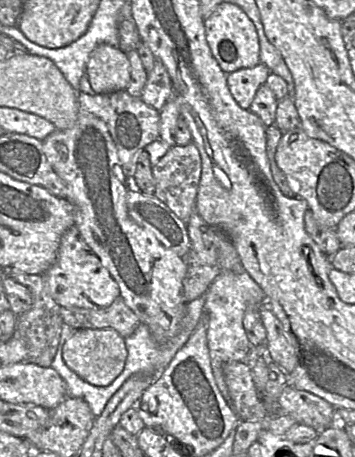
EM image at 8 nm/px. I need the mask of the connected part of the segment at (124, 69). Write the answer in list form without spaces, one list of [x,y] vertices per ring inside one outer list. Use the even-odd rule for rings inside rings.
[[[99,44],[90,55],[85,74],[96,94],[125,90],[131,76],[128,56],[118,47]]]

